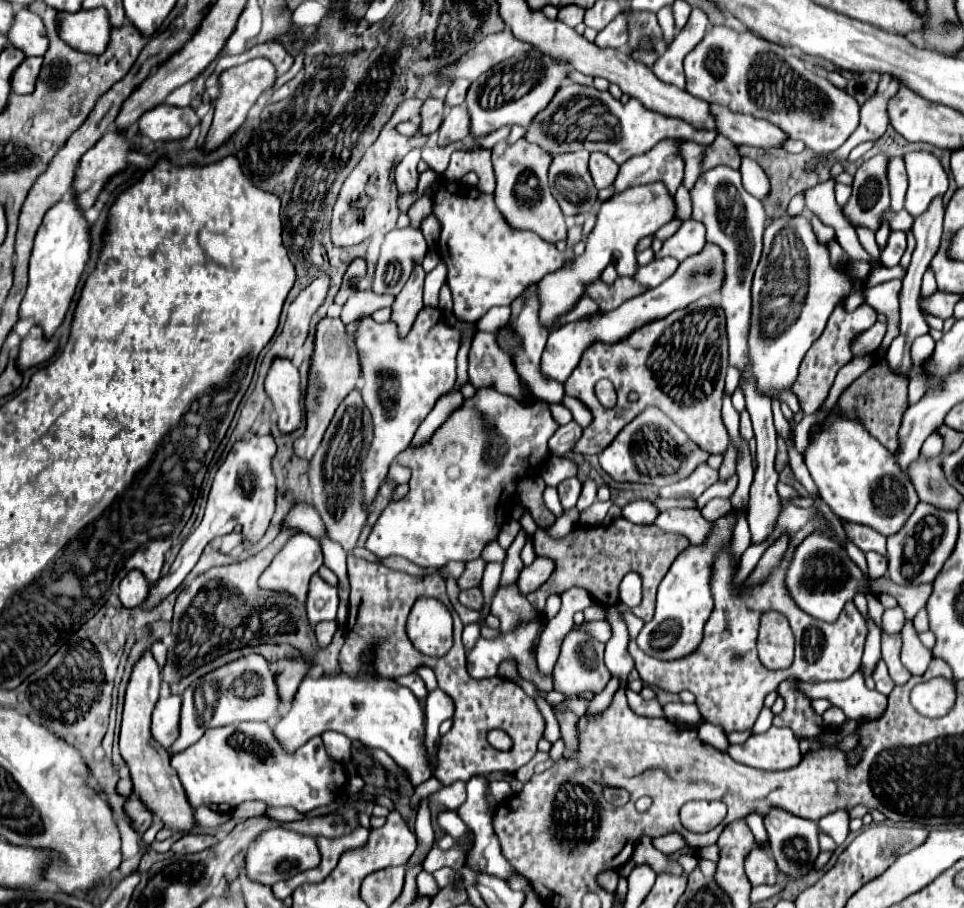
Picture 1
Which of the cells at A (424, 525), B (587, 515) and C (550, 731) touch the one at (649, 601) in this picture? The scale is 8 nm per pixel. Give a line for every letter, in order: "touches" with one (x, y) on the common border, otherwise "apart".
A: touches (531, 475)
B: touches (590, 524)
C: apart

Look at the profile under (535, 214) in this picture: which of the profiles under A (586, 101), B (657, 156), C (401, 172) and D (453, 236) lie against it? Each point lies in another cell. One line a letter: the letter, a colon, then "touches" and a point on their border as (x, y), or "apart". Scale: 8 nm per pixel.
A: touches (538, 144)
B: apart
C: apart
D: touches (516, 228)

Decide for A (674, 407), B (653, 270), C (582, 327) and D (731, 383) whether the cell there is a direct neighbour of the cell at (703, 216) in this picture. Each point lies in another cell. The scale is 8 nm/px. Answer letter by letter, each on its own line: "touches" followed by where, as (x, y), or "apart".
A: touches (727, 340)
B: apart
C: touches (722, 261)
D: touches (737, 370)

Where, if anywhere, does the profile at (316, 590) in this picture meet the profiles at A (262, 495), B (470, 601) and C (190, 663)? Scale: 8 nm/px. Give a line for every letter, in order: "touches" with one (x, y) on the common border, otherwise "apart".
A: apart
B: apart
C: touches (307, 616)

